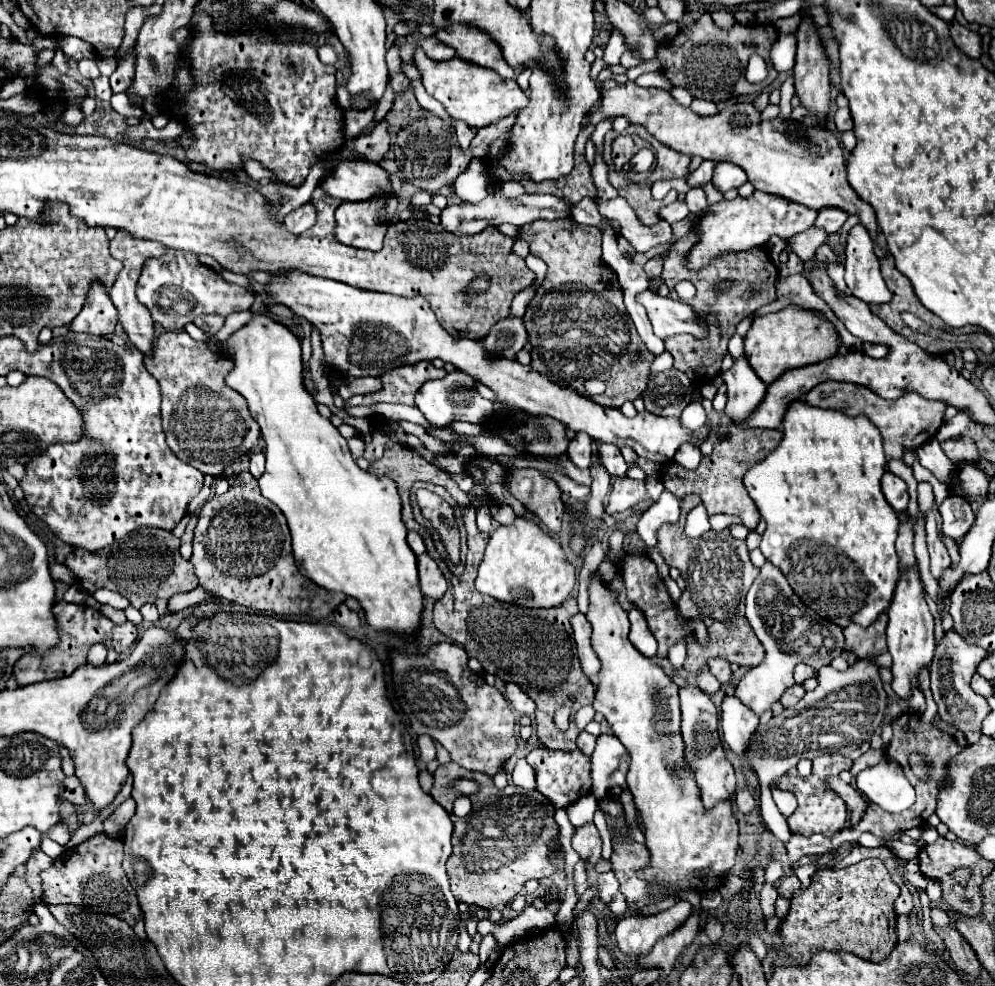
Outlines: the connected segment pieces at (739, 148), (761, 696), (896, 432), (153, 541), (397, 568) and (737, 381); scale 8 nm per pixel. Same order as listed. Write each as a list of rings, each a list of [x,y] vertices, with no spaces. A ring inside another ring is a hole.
[[[608,79],[602,83],[602,105],[598,111],[592,113],[590,117],[590,123],[580,131],[580,141],[576,143],[576,167],[570,175],[562,177],[562,179],[556,179],[556,181],[542,181],[542,183],[534,183],[534,181],[522,181],[522,179],[516,179],[520,181],[528,193],[552,193],[552,195],[558,195],[570,203],[578,203],[582,197],[596,197],[596,187],[594,187],[594,181],[592,181],[592,175],[590,175],[590,167],[584,159],[584,145],[586,145],[586,139],[590,137],[590,133],[594,131],[594,125],[602,119],[608,119],[608,117],[614,117],[614,115],[624,115],[630,123],[638,123],[638,125],[644,125],[658,141],[662,141],[664,145],[672,147],[674,151],[678,153],[684,153],[684,155],[698,155],[702,159],[710,159],[710,161],[728,161],[728,163],[734,163],[738,167],[742,167],[748,175],[748,181],[758,189],[758,191],[764,191],[764,193],[772,193],[772,195],[782,195],[790,201],[796,201],[796,203],[802,203],[810,209],[824,209],[824,207],[840,207],[844,209],[846,213],[856,213],[860,217],[860,223],[870,231],[872,239],[876,239],[876,215],[874,215],[874,209],[858,199],[858,193],[854,193],[854,189],[850,187],[848,179],[846,179],[846,157],[844,157],[844,149],[842,149],[842,143],[838,141],[838,137],[828,131],[826,127],[816,127],[816,125],[810,125],[810,127],[804,127],[802,123],[794,121],[794,119],[788,119],[788,121],[782,121],[780,117],[776,119],[770,119],[770,121],[762,121],[760,119],[760,111],[754,107],[754,103],[730,103],[730,111],[720,111],[716,115],[710,115],[710,117],[702,117],[698,113],[694,113],[690,107],[684,107],[680,105],[672,95],[670,91],[664,91],[664,89],[646,89],[646,87],[638,87],[634,81],[628,81],[624,85],[618,85],[616,81]]]
[[[766,561],[766,565],[760,569],[760,575],[754,579],[750,591],[746,593],[746,619],[760,639],[760,643],[766,649],[764,661],[748,669],[746,675],[740,679],[736,687],[736,697],[746,703],[756,715],[762,715],[772,709],[772,705],[780,699],[780,695],[790,687],[796,685],[792,669],[796,663],[808,663],[814,667],[826,665],[830,655],[830,661],[842,653],[844,647],[844,635],[842,629],[820,615],[814,615],[792,591],[786,577]]]
[[[844,381],[818,383],[814,389],[808,391],[806,401],[810,405],[814,405],[814,407],[824,407],[824,409],[834,407],[838,403],[844,403],[844,409],[850,415],[864,413],[882,433],[886,459],[902,457],[902,449],[904,447],[918,449],[922,443],[930,441],[938,433],[938,429],[940,429],[940,425],[944,421],[944,409],[946,409],[944,403],[922,399],[922,395],[914,395],[914,393],[906,393],[900,399],[888,401],[888,399],[882,399],[880,395],[876,395],[874,391],[870,391],[868,387],[854,385],[854,383],[844,383]]]
[[[150,529],[150,533],[136,533],[136,543],[128,543],[126,547],[110,545],[100,551],[86,551],[76,547],[66,559],[64,565],[72,569],[78,577],[78,583],[86,593],[94,593],[100,587],[112,589],[126,597],[136,609],[144,603],[156,603],[160,617],[170,615],[168,599],[176,593],[192,591],[198,587],[198,579],[194,575],[192,563],[180,555],[180,539],[172,531]]]
[[[256,313],[250,323],[222,343],[222,349],[234,363],[226,375],[226,385],[248,401],[250,413],[266,441],[266,471],[258,479],[260,491],[288,521],[292,551],[300,573],[328,591],[356,597],[374,629],[414,633],[418,629],[424,595],[418,587],[416,555],[406,543],[406,527],[400,519],[400,495],[392,479],[376,477],[356,465],[346,439],[316,409],[314,397],[304,387],[300,339],[286,325]]]
[[[740,357],[726,373],[720,375],[728,387],[728,403],[724,407],[724,415],[732,419],[732,423],[744,423],[762,403],[766,395],[766,385],[754,375],[752,367],[744,357]]]

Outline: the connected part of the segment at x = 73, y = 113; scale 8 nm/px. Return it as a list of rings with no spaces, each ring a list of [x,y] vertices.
[[[66,105],[64,107],[64,111],[62,111],[62,117],[60,117],[60,121],[64,123],[64,125],[70,125],[70,127],[76,127],[76,125],[80,125],[82,123],[82,113],[80,113],[80,105]]]

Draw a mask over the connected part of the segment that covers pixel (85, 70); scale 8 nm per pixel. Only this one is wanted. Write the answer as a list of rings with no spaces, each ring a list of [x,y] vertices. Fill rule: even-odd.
[[[82,59],[78,62],[80,74],[87,79],[93,80],[100,75],[99,69],[94,59]]]

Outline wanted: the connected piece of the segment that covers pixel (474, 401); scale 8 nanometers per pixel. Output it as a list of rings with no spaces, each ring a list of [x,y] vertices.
[[[454,371],[446,375],[444,379],[434,379],[422,383],[422,387],[416,393],[416,407],[424,413],[426,419],[432,419],[432,425],[444,427],[452,421],[466,421],[466,419],[490,419],[492,417],[492,401],[482,399],[474,391],[474,379]]]

